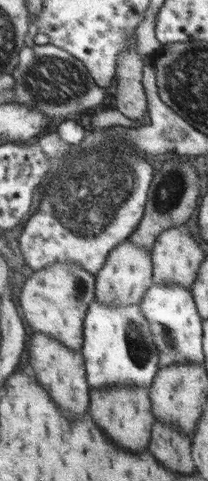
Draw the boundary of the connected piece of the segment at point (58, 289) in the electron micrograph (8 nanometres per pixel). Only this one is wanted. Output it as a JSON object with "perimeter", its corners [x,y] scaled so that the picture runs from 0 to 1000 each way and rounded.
{"perimeter":[[[356,545],[236,551],[120,586],[96,622],[120,661],[168,692],[260,699],[365,728],[404,726],[413,657],[466,624],[466,576],[438,563]]]}

